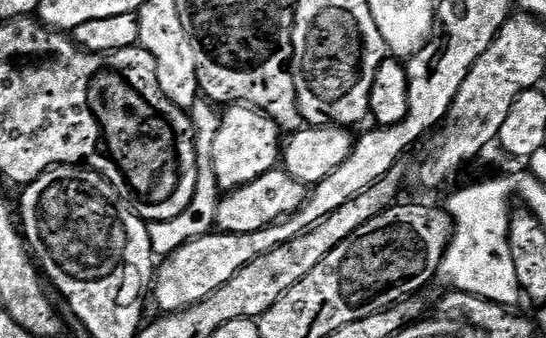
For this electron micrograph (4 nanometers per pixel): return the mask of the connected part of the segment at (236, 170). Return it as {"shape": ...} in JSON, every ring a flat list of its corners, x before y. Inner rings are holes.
{"shape":[[239,104,229,106,221,116,220,131,213,144,212,162,216,183,222,191,244,187,252,183,252,179,260,179,260,175,276,168,280,161,280,130,271,117,251,106]]}

